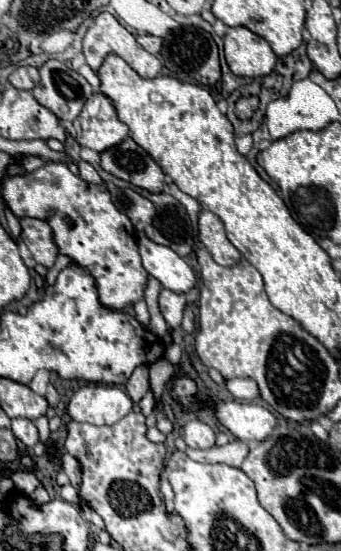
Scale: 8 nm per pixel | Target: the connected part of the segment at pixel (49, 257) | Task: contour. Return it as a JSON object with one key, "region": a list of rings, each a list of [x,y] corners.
{"region":[[[21,219],[21,227],[21,241],[29,247],[35,261],[49,269],[57,257],[57,247],[53,247],[53,233],[49,231],[49,223],[39,219]]]}

